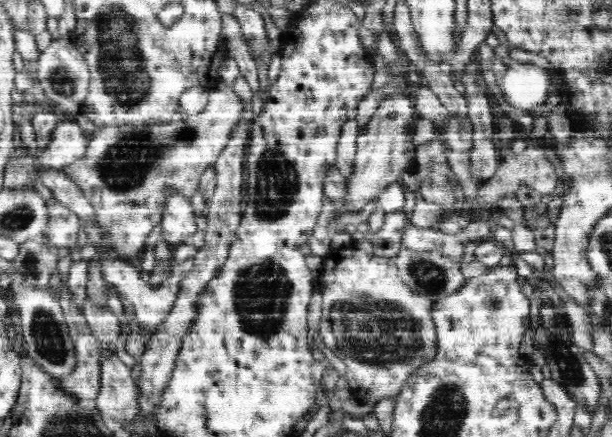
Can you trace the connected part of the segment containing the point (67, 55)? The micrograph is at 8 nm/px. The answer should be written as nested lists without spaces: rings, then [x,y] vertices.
[[[69,36],[52,40],[46,50],[40,54],[36,62],[37,79],[45,96],[52,102],[58,114],[76,112],[78,106],[83,106],[91,78],[89,66],[82,53],[76,50]]]

